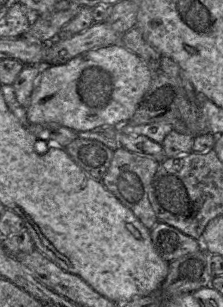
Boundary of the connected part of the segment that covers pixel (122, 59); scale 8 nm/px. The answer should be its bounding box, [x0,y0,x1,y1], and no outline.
[26,44,154,132]

